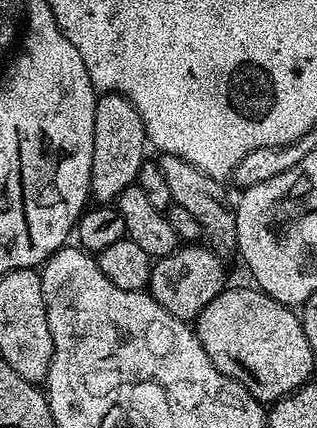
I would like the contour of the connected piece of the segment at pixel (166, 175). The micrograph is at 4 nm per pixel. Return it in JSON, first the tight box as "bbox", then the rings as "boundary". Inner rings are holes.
{"bbox":[160,153,237,255],"boundary":[[[170,153],[160,158],[163,179],[167,179],[167,188],[173,196],[173,204],[181,205],[201,224],[204,240],[208,248],[218,255],[237,253],[237,214],[234,206],[225,202],[225,185],[216,181],[207,171],[199,171],[199,167],[187,163],[187,159],[179,159]]]}

